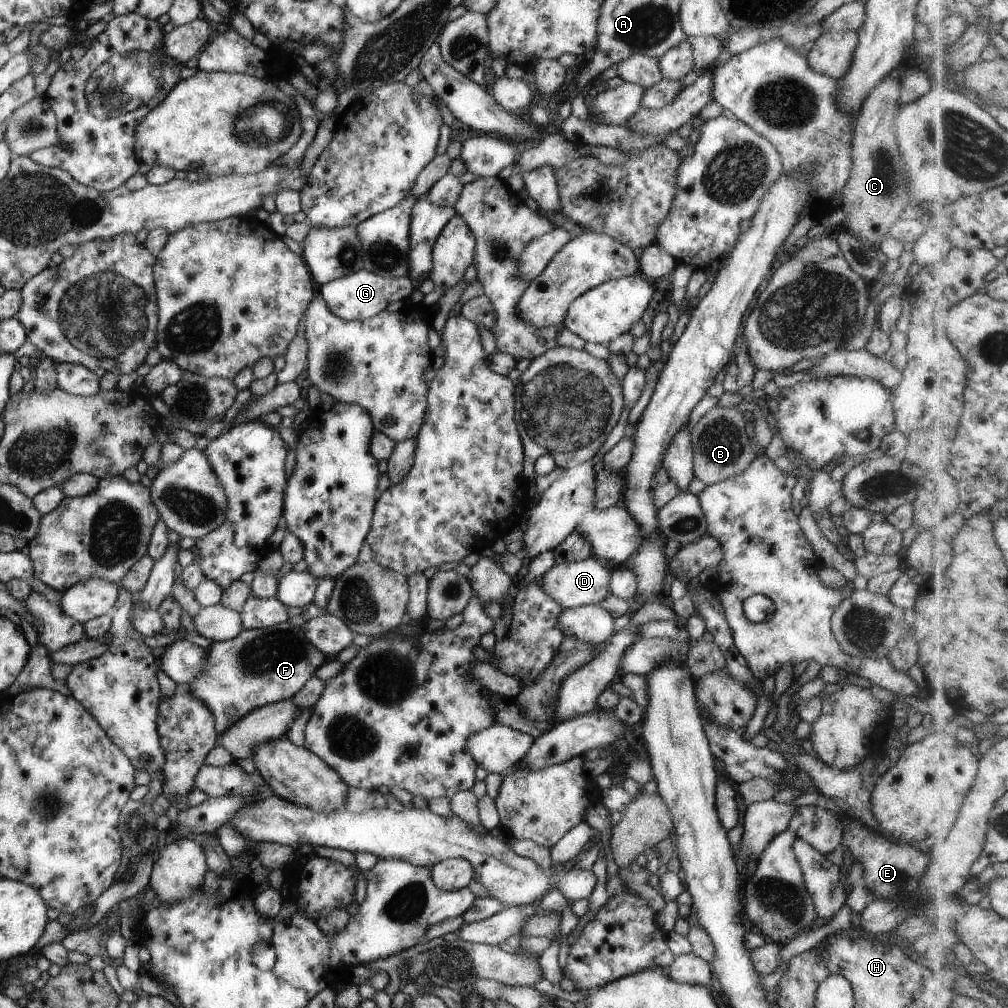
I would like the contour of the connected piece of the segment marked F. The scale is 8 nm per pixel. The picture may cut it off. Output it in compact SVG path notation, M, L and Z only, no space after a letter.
M288 621L259 629L242 629L233 639L212 641L206 648L207 657L203 664L203 671L184 690L190 691L192 697L207 707L215 718L217 738L225 733L229 726L237 723L245 714L255 711L262 705L272 704L286 699L292 699L306 681L314 676L313 672L321 667L328 657L314 645L310 644L302 627L292 626Z

